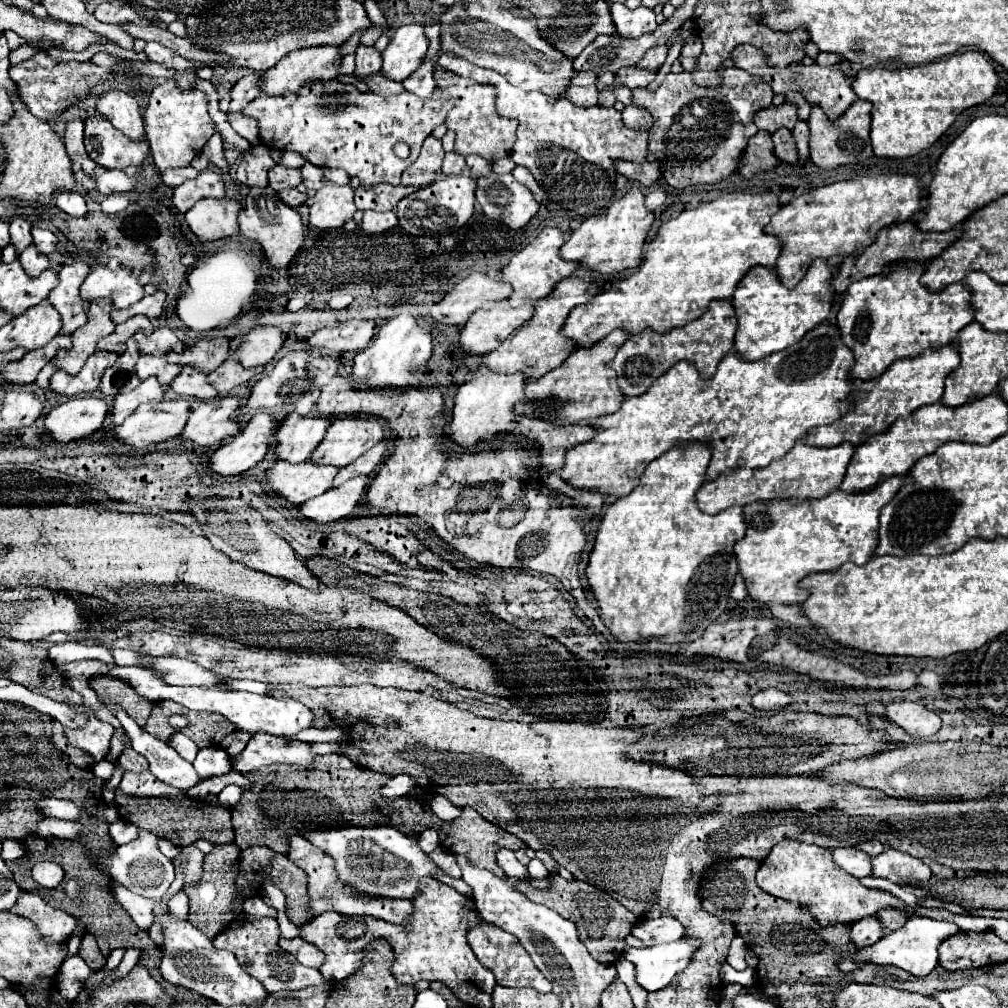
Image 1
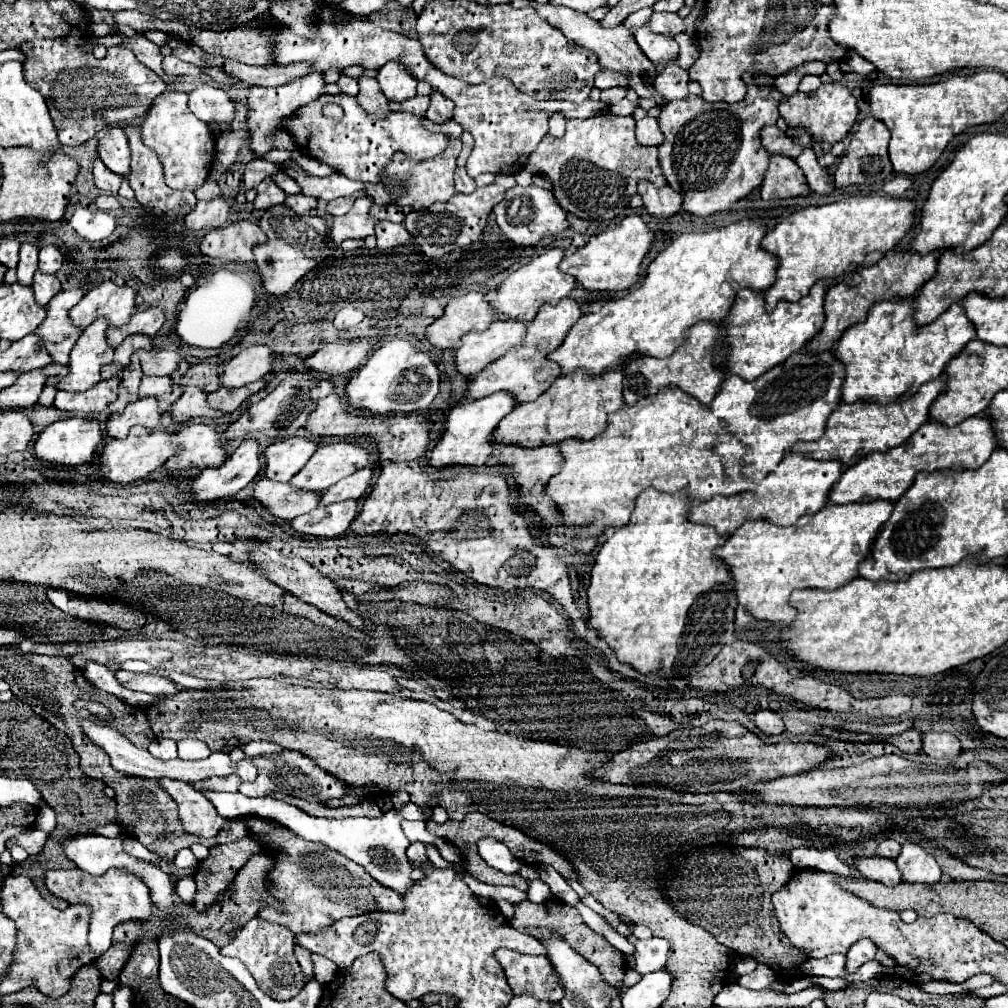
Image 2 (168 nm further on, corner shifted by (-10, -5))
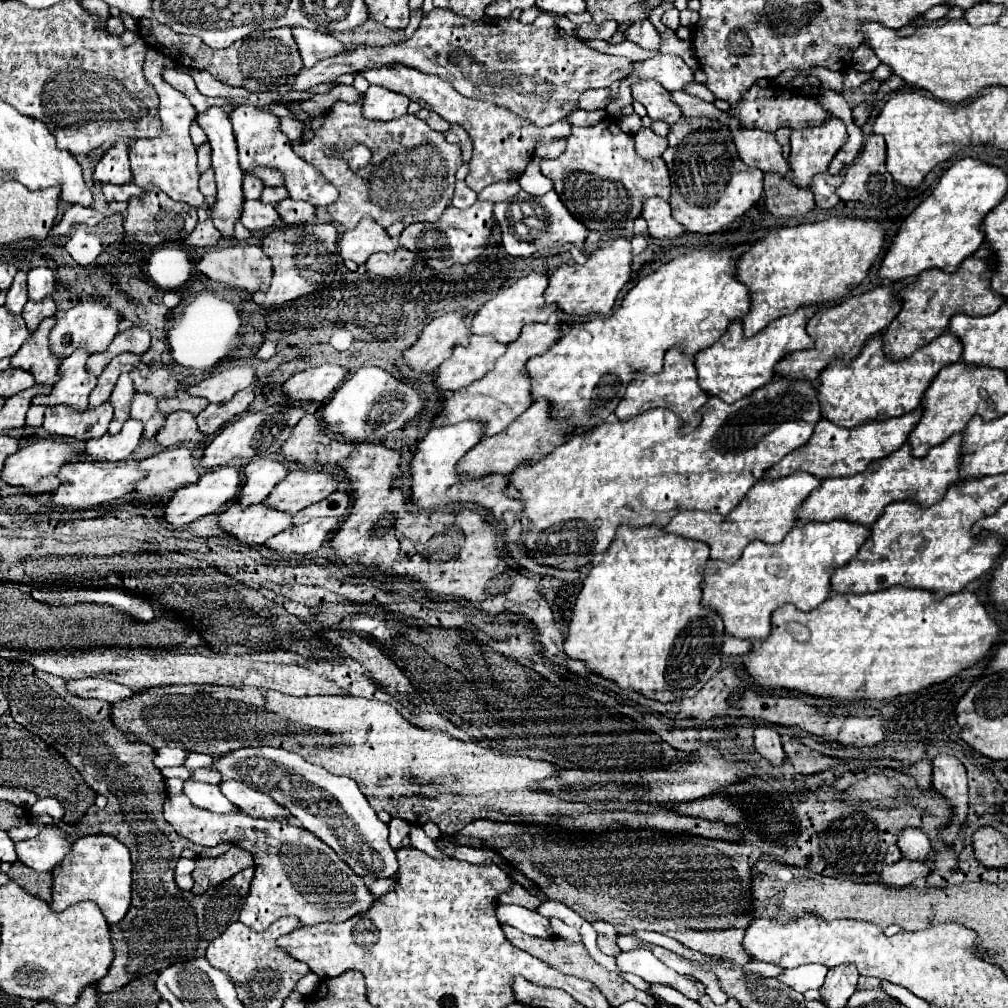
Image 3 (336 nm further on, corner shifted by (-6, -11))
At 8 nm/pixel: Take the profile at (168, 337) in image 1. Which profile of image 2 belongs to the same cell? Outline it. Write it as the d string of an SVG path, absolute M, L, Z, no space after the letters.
M139 350L139 360L143 366L143 374L155 374L155 376L163 376L163 374L173 374L175 370L185 372L189 368L187 360L175 352L175 350Z

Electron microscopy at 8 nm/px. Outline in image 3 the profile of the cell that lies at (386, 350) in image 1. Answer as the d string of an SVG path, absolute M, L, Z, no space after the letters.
M369 366L359 368L349 380L345 380L325 404L321 418L327 430L345 436L349 442L381 442L389 432L403 428L425 406L425 400L409 384L399 382L389 372Z

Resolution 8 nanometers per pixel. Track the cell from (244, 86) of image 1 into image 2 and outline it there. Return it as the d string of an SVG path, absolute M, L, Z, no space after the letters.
M241 122L239 128L233 128L229 132L221 132L217 136L217 154L215 154L215 166L217 170L211 172L213 180L219 180L221 174L235 162L237 152L249 144L249 122Z

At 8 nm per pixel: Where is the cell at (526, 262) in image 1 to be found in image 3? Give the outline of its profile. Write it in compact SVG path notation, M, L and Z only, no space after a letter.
M531 272L525 278L519 278L513 286L507 290L501 290L497 296L493 296L489 302L481 306L481 310L473 316L471 322L471 332L479 336L493 336L501 344L511 344L519 338L519 332L523 326L533 324L533 322L547 322L549 316L557 310L555 306L545 306L543 304L543 292L547 288L547 274L541 272Z

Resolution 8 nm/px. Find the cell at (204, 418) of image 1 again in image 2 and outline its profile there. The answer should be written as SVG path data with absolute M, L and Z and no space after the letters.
M189 422L179 432L181 444L177 454L165 464L167 468L215 468L227 458L221 446L221 430L217 424Z

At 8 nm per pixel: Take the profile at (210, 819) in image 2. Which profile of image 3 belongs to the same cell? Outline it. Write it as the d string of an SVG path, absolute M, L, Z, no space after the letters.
M185 794L169 796L163 814L177 834L195 844L215 846L219 842L229 842L253 854L255 876L241 908L241 922L253 930L267 930L269 924L281 916L297 916L303 926L345 922L347 918L365 912L375 902L371 892L367 892L363 878L355 876L327 844L305 828L289 822L255 820L241 812L213 814L191 806Z

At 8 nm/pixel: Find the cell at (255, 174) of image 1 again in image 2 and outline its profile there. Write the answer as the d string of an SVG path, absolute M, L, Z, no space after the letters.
M271 176L263 178L255 190L257 190L257 196L253 204L257 210L265 210L267 206L273 206L273 204L283 204L287 198L287 194L273 182Z

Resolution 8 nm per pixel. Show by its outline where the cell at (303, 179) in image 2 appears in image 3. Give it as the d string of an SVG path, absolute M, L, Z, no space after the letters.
M237 106L231 114L229 120L233 124L233 134L235 142L239 148L239 162L245 172L251 172L257 166L269 166L277 168L285 176L285 186L289 190L289 198L293 200L305 200L313 206L329 206L331 202L337 200L337 188L323 178L321 172L317 172L315 166L307 164L301 160L293 148L287 136L279 130L279 118L263 108L257 106Z

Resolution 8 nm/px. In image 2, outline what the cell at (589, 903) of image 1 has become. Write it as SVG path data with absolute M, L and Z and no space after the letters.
M521 900L515 904L515 916L509 920L509 924L513 928L517 928L519 932L531 932L531 926L543 926L543 928L551 928L551 930L557 930L561 932L567 942L571 942L573 950L577 950L579 954L583 954L589 962L593 962L595 966L599 966L601 974L607 978L607 982L611 984L619 984L623 980L623 974L625 974L625 956L613 948L601 934L597 934L595 930L591 930L583 918L579 916L579 910L575 906L569 906L565 902L559 902L559 900L549 900L549 902L543 902L543 904L533 904L529 900Z

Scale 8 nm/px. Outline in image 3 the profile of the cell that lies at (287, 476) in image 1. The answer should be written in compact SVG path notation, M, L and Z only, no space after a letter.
M231 504L221 510L217 526L247 546L261 546L267 538L289 528L291 518L293 516L289 512L275 512L271 508L263 508L263 504L255 504L251 508Z

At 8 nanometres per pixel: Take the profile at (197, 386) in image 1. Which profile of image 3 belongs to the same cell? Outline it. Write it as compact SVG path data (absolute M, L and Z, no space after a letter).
M175 412L167 416L165 428L155 436L155 442L163 448L183 444L183 442L201 442L205 436L197 430L195 416L189 412Z

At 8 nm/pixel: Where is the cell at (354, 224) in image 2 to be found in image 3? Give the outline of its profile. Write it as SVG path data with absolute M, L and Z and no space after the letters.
M363 218L357 228L347 230L339 240L339 254L345 260L353 260L357 264L365 264L367 258L375 252L393 254L395 250L397 240L391 240L385 228L381 228L371 218Z

